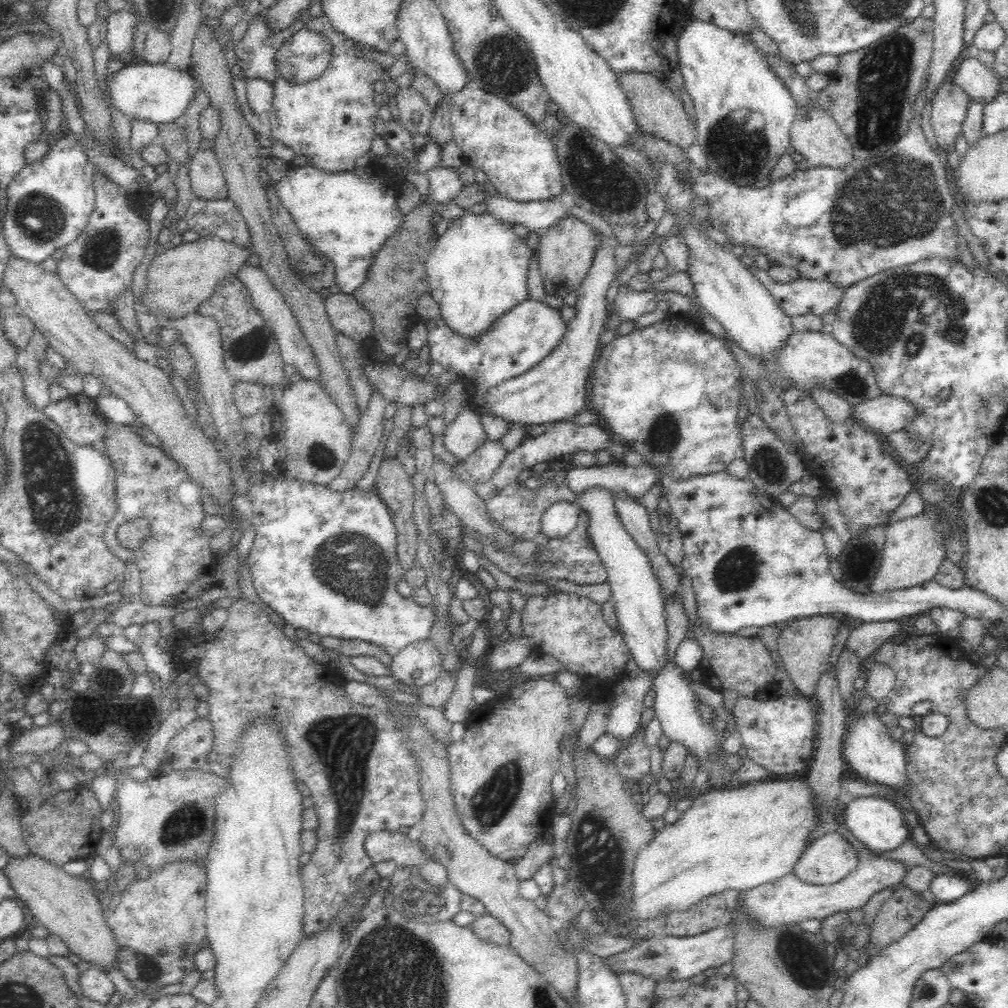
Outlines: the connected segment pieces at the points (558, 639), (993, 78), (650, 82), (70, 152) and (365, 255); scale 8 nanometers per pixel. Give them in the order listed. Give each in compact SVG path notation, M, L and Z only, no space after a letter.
M562 591L550 592L547 596L527 596L526 603L521 611L521 627L523 634L529 638L529 642L538 646L542 652L552 655L566 671L577 674L582 680L582 691L593 702L610 699L613 690L622 679L626 678L626 663L632 660L632 653L628 645L624 643L622 631L611 628L602 617L602 605L586 597L574 593Z
M965 56L953 78L974 102L988 104L1000 93L1002 80L994 69L983 66L977 58Z
M626 71L616 75L620 88L628 97L632 116L640 131L660 137L686 150L695 142L695 125L686 117L681 97L674 94L659 78L640 71Z
M72 138L52 139L48 154L38 162L27 163L7 186L7 213L3 224L3 235L14 257L41 264L59 248L76 240L83 233L90 218L95 201L92 177L96 167L88 161L82 146Z
M308 164L305 166L292 166L288 174L275 182L274 187L282 204L292 215L300 234L313 246L316 253L324 260L330 260L334 266L335 284L340 287L343 294L352 295L367 282L367 275L374 263L376 254L384 243L397 232L403 215L397 206L401 182L392 180L394 176L386 172L386 182L376 178L376 168L355 167L346 172L324 172Z

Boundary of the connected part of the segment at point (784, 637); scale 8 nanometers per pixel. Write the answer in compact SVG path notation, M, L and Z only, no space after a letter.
M822 614L804 617L802 621L786 622L780 625L781 633L777 638L779 657L787 671L787 676L799 690L799 694L812 699L817 689L818 679L827 669L836 630L844 622L844 616Z

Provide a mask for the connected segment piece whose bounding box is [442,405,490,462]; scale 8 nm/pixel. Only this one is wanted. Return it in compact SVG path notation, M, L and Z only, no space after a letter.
M469 405L462 408L456 419L445 427L442 436L444 447L456 457L458 462L472 454L484 442L490 441L480 423L480 416Z

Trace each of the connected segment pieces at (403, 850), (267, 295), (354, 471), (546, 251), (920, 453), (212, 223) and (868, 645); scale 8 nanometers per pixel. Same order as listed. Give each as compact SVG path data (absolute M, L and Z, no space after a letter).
M380 830L367 834L363 847L374 864L394 860L396 866L402 864L417 871L426 861L432 861L423 852L419 840L411 840L399 831Z
M245 264L245 266L240 268L236 276L248 288L252 305L255 307L258 315L268 324L268 327L272 330L274 337L277 339L283 361L286 365L290 364L290 366L294 366L297 370L295 378L313 380L317 383L320 382L322 373L320 373L320 365L318 365L318 361L316 361L316 355L312 353L311 347L305 340L297 318L294 317L291 309L286 305L280 293L276 291L270 279L266 277L266 273L258 266L254 267L250 264Z
M372 391L372 398L353 434L351 453L340 474L331 480L328 487L332 491L345 491L368 472L368 465L384 432L384 414L388 402L379 392Z
M574 216L559 218L549 229L540 233L538 263L544 291L563 299L570 292L577 293L592 267L600 233L592 225Z
M904 430L891 432L885 436L884 441L890 447L890 451L894 453L894 457L900 463L908 464L909 466L924 458L932 448L930 441L912 439L910 433L906 433Z
M192 196L184 220L188 228L196 231L199 236L216 236L226 242L246 247L252 252L249 226L232 199L208 200Z
M900 620L882 622L862 622L853 627L846 640L844 649L854 651L858 657L865 659L874 654L885 642L891 641L894 636L907 634L908 626Z

